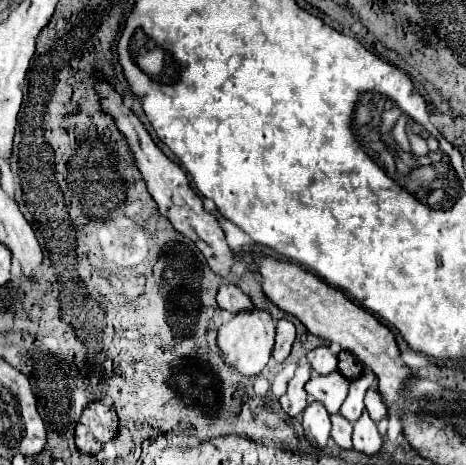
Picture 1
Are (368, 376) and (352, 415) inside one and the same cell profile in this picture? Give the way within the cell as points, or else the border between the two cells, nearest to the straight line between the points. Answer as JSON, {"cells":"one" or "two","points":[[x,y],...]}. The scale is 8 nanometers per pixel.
{"cells":"one","points":[[348,411]]}

